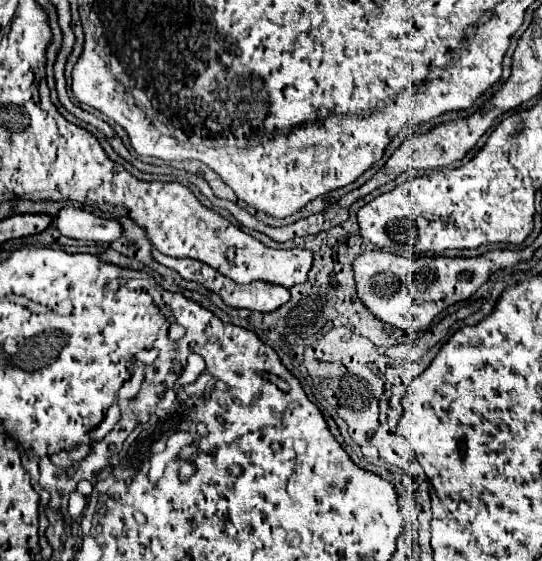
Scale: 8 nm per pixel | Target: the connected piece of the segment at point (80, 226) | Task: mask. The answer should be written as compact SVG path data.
M61 208L57 216L51 218L51 226L55 226L63 236L73 240L91 240L91 242L113 242L121 236L121 226L115 220L99 218L81 208Z

